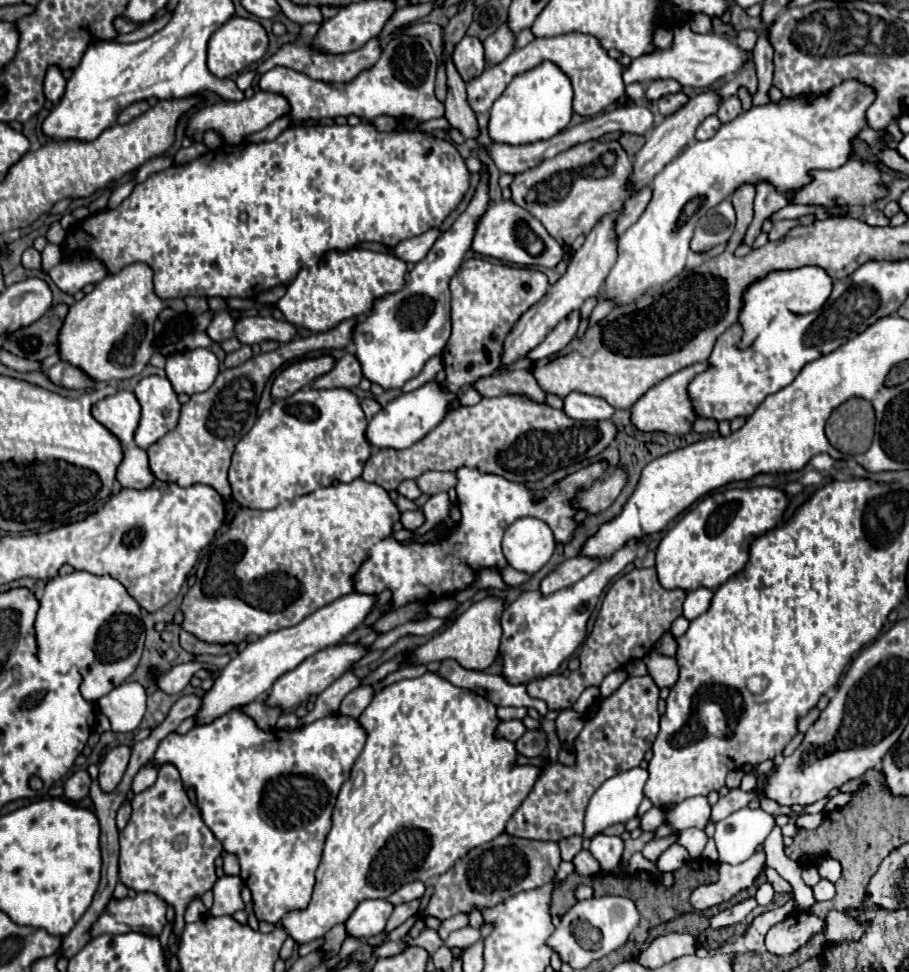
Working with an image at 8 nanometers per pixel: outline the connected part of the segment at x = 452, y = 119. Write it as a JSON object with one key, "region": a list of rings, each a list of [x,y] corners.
{"region":[[[446,58],[446,76],[448,76],[448,96],[446,96],[446,120],[450,126],[458,128],[464,138],[476,138],[478,126],[476,116],[466,102],[466,82],[460,78],[452,58]]]}

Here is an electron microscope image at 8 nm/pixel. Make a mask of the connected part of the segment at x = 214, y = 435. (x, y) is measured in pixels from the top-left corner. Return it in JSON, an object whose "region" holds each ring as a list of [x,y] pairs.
{"region":[[[344,320],[328,332],[310,334],[294,338],[288,344],[282,344],[274,352],[258,354],[244,362],[242,366],[222,370],[216,382],[206,390],[192,394],[190,400],[182,406],[180,420],[174,430],[164,434],[158,442],[148,448],[150,470],[154,478],[164,482],[176,482],[178,486],[192,486],[192,484],[208,484],[218,494],[230,498],[230,484],[228,484],[228,468],[230,458],[234,454],[236,444],[240,438],[252,428],[256,420],[256,406],[260,402],[260,394],[268,382],[268,378],[286,362],[300,358],[308,352],[322,350],[322,348],[344,348],[352,338],[352,326],[356,320]]]}

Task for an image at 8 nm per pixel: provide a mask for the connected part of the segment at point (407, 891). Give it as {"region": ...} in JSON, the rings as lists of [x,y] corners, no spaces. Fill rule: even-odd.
{"region":[[[412,882],[412,884],[404,884],[402,888],[398,888],[394,894],[390,894],[386,900],[394,906],[402,904],[402,902],[410,902],[414,898],[420,898],[426,892],[426,886],[422,882]]]}

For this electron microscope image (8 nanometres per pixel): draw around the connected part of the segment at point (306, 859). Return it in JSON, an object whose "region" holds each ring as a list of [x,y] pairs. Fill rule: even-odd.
{"region":[[[232,710],[208,726],[192,728],[188,734],[188,738],[186,734],[170,734],[164,738],[152,762],[158,766],[172,762],[180,770],[184,786],[196,790],[196,804],[206,826],[222,842],[224,850],[236,854],[240,860],[240,878],[244,878],[252,892],[252,908],[258,922],[278,924],[288,912],[304,910],[316,884],[316,868],[322,860],[324,840],[332,826],[330,818],[336,796],[364,748],[364,730],[360,730],[360,724],[354,718],[336,714],[298,730],[262,732],[244,712]],[[284,780],[290,780],[298,802],[296,796],[290,800]]]}

